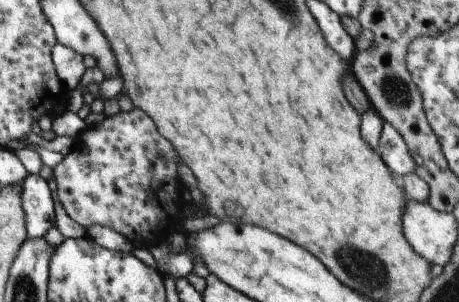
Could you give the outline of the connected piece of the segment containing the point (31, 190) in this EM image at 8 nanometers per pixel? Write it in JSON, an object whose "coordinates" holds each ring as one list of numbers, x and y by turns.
{"coordinates":[[28,174,22,181,22,210,27,238,42,238,55,227,55,206,46,179]]}

